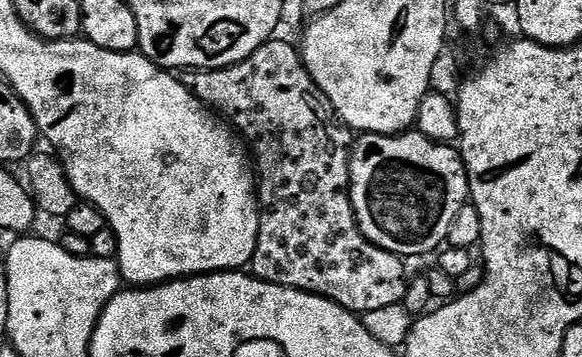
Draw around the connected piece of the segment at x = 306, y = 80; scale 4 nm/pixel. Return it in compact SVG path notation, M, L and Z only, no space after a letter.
M274 37L270 39L268 43L264 43L259 49L255 49L255 53L251 53L251 57L247 57L230 67L211 69L210 71L182 71L179 75L183 86L199 102L204 103L206 107L212 109L218 116L228 120L240 132L243 139L243 134L245 134L246 140L244 139L244 142L251 148L251 155L255 160L255 171L259 176L259 182L256 184L255 190L261 208L261 228L257 238L257 248L253 254L251 274L256 279L262 279L268 283L283 285L287 289L295 289L296 291L306 291L312 295L329 299L331 302L339 304L343 309L353 312L358 317L364 317L364 315L371 313L375 309L387 309L387 305L404 303L405 290L409 287L409 279L407 274L405 275L406 260L402 256L375 245L361 232L357 224L355 209L349 196L349 157L355 142L354 132L341 122L341 118L337 115L337 111L331 105L329 98L319 89L319 85L315 85L311 73L305 68L305 60L301 58L300 50L294 44L292 47L287 40L281 38Z

